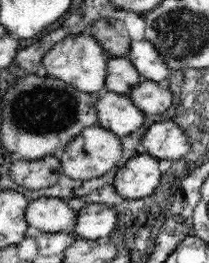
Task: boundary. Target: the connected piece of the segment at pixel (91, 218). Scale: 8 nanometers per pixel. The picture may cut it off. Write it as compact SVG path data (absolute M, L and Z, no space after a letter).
M87 203L79 212L73 233L80 239L97 240L109 237L117 226L117 208L104 203Z

